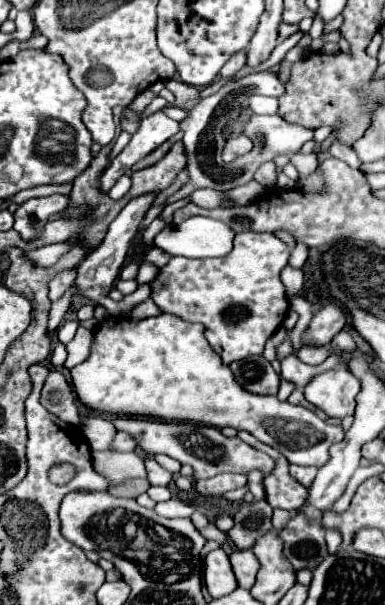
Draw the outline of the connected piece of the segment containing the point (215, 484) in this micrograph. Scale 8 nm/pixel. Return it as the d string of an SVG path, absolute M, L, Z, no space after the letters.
M220 473L212 479L196 481L196 491L204 497L222 497L226 491L234 491L238 487L244 487L248 483L246 475L234 475L234 473Z

